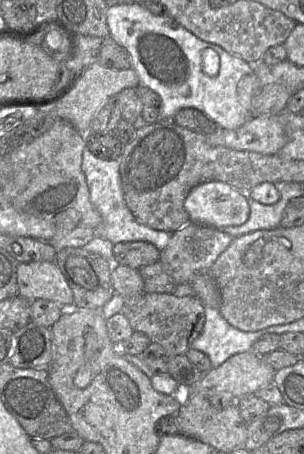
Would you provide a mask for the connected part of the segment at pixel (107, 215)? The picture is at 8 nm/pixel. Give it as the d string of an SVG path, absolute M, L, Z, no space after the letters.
M86 147L83 149L81 168L86 177L90 200L102 217L102 224L97 230L97 234L113 244L129 241L149 242L161 251L167 245L173 232L152 229L135 219L124 201L120 186L119 165L119 157L115 159L99 158Z

